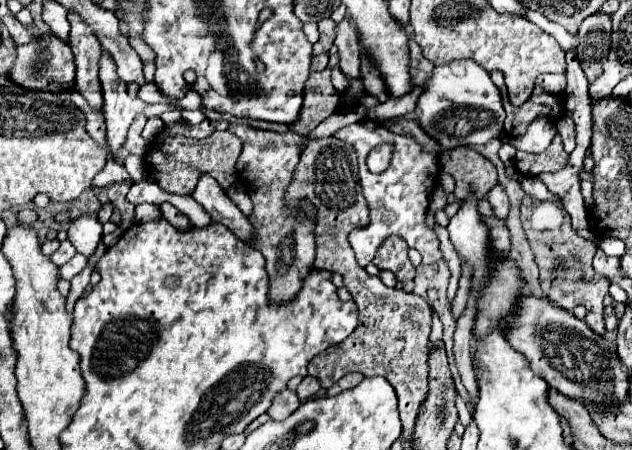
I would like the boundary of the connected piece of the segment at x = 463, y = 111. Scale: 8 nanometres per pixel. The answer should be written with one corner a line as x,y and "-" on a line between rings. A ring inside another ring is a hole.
453,60
451,64
435,66
431,80
423,86
417,108
423,130
445,148
477,146
503,136
507,112
501,92
493,84
489,72
473,60

